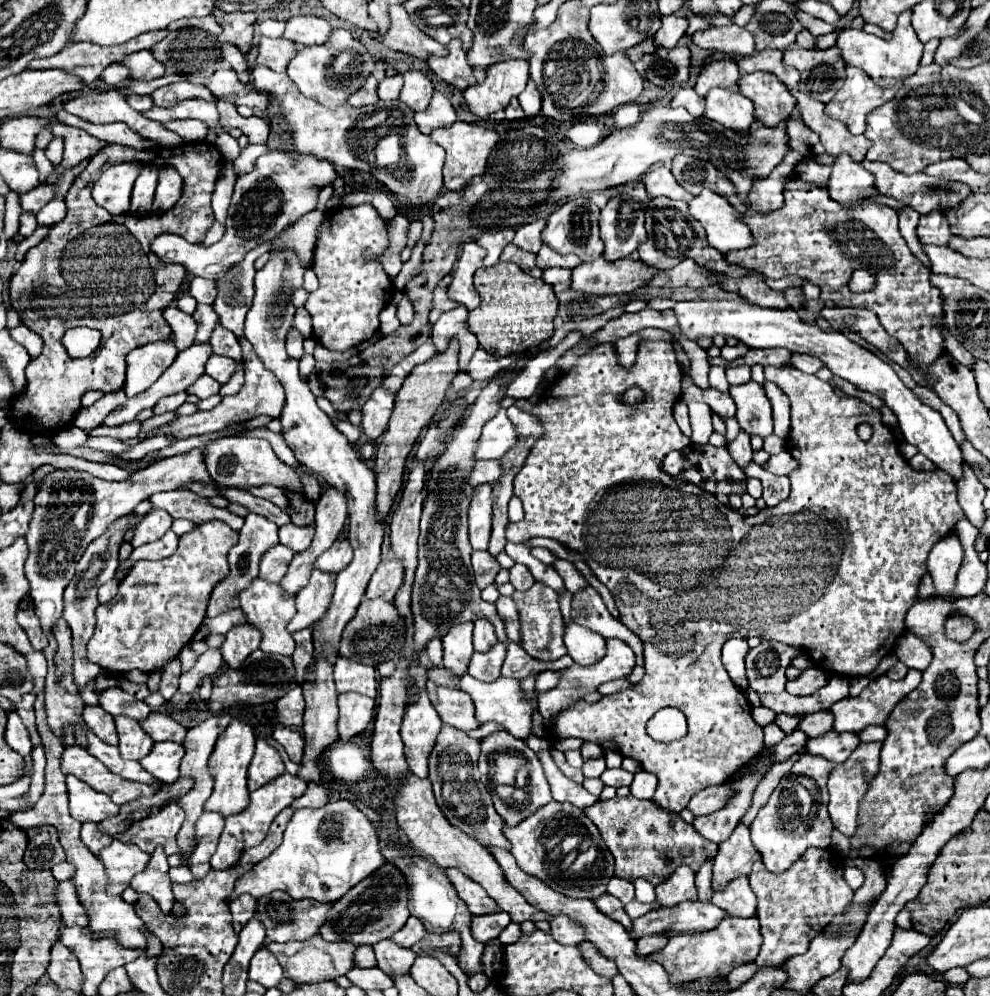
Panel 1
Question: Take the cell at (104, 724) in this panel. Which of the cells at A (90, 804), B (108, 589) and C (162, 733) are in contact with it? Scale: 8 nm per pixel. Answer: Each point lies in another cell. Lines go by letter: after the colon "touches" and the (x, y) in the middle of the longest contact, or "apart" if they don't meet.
A: apart
B: apart
C: apart

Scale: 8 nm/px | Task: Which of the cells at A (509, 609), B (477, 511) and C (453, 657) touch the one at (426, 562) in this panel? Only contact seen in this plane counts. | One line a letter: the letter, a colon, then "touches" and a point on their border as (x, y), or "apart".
A: touches (496, 610)
B: touches (468, 522)
C: touches (456, 624)

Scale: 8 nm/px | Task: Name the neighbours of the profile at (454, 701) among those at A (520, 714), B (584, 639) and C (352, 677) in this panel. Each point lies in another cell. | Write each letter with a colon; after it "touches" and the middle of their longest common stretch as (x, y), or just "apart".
A: touches (473, 703)
B: apart
C: apart

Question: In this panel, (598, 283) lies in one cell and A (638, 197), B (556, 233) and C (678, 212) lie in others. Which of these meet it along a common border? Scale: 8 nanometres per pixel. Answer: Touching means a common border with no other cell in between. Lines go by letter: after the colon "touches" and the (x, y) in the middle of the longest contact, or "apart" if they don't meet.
A: touches (617, 259)
B: touches (592, 260)
C: touches (645, 263)

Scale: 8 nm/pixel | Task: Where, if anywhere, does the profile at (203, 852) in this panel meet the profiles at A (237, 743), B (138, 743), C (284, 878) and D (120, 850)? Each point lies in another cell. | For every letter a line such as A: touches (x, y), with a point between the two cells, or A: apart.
A: touches (215, 811)
B: apart
C: apart
D: apart

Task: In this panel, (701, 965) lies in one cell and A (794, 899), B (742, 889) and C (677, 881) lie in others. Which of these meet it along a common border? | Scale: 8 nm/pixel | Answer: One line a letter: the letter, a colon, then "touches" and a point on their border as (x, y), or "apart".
A: touches (761, 937)
B: touches (742, 917)
C: apart

